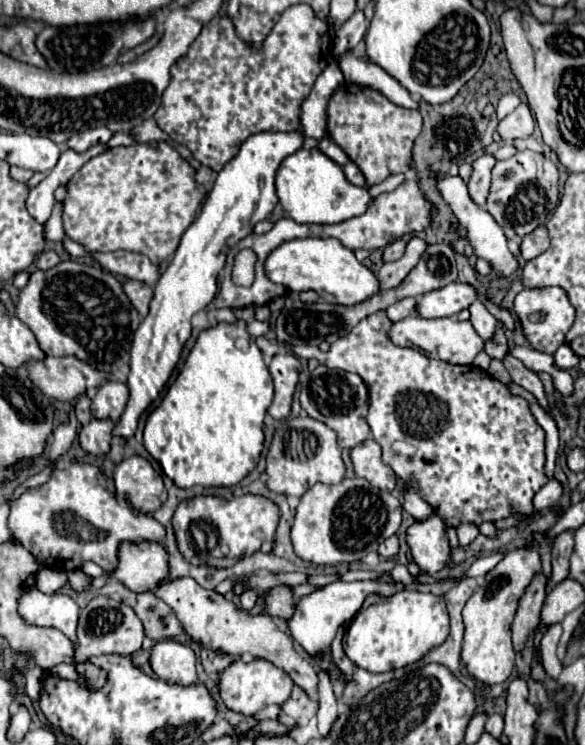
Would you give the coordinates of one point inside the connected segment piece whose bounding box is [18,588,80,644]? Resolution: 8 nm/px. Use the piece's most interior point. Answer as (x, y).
(59, 611)

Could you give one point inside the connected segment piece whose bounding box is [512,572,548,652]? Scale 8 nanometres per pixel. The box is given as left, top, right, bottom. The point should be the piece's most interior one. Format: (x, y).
(526, 619)

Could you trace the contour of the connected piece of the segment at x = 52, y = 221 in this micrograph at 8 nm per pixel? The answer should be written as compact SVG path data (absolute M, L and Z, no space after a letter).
M60 202L54 206L52 216L44 224L44 232L46 232L46 240L62 240L64 238L66 232L62 226L62 204Z

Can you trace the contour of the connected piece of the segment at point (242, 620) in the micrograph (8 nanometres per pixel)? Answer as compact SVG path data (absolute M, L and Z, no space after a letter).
M180 578L180 580L164 580L156 590L156 596L160 596L176 616L180 618L186 634L190 634L194 640L198 640L202 646L210 650L224 650L228 654L242 656L250 652L256 658L270 660L274 666L286 670L296 686L300 686L310 698L316 698L318 692L318 672L314 666L300 654L300 650L294 646L290 634L286 632L286 626L276 622L274 618L266 614L250 616L246 610L238 610L232 602L228 602L224 596L216 594L214 590L200 588L192 578Z

